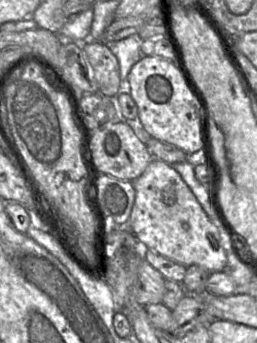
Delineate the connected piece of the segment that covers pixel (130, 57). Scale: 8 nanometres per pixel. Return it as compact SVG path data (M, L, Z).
M134 34L114 43L106 43L119 63L121 91L130 93L129 73L132 67L145 56L141 52L142 41L138 34Z

